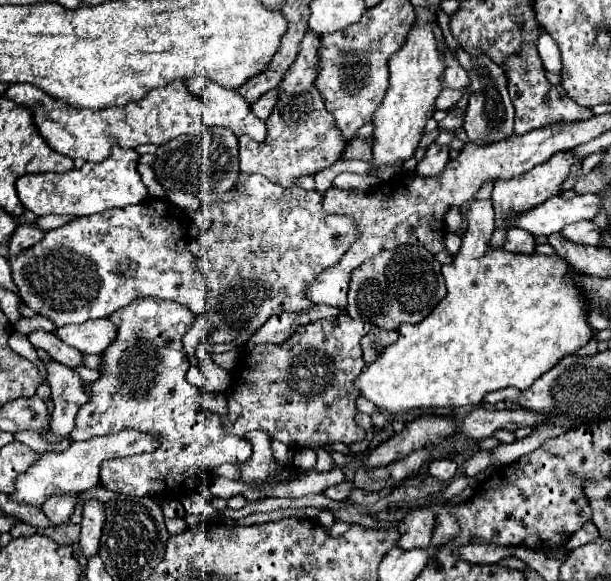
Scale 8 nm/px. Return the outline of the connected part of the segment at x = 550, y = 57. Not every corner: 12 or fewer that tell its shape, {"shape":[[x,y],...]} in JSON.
{"shape":[[540,31],[538,53],[544,69],[560,75],[558,45]]}

